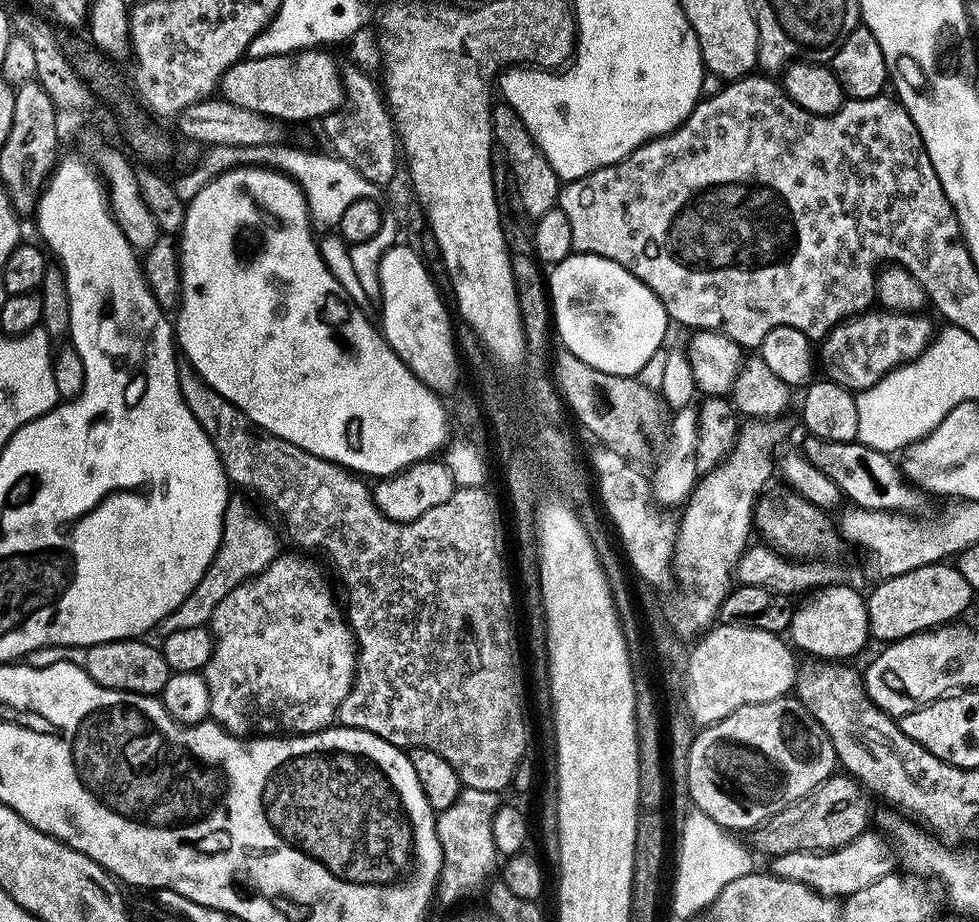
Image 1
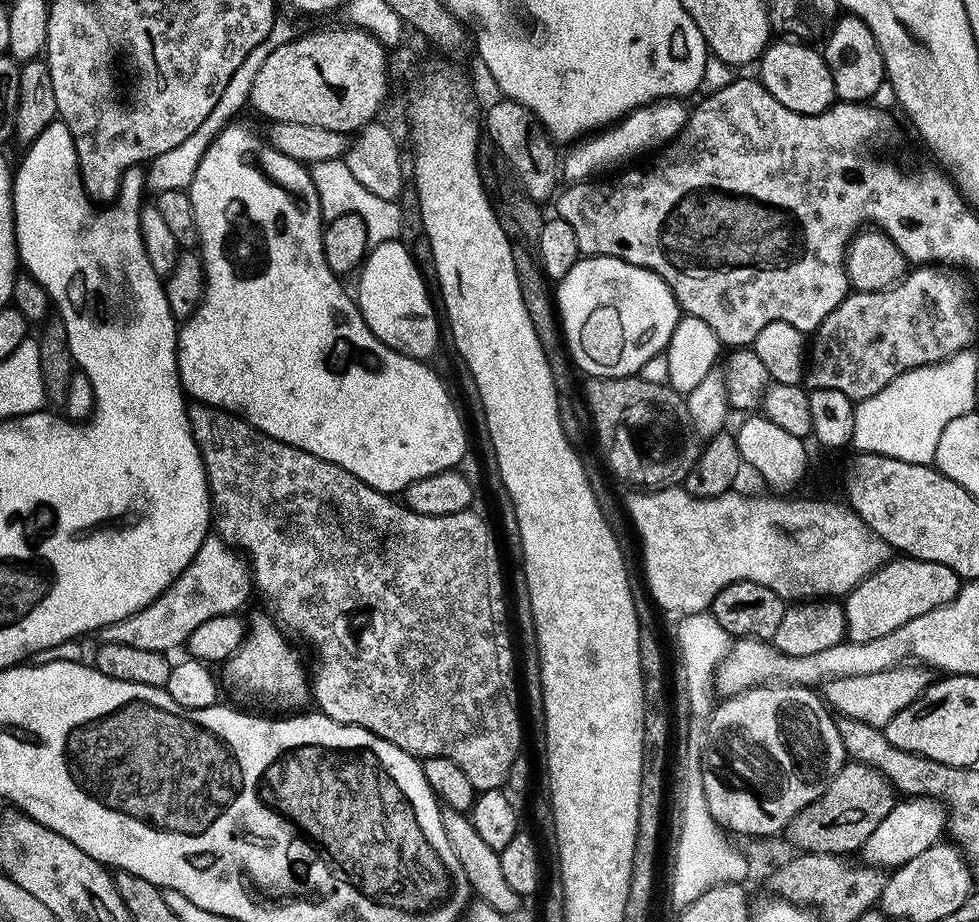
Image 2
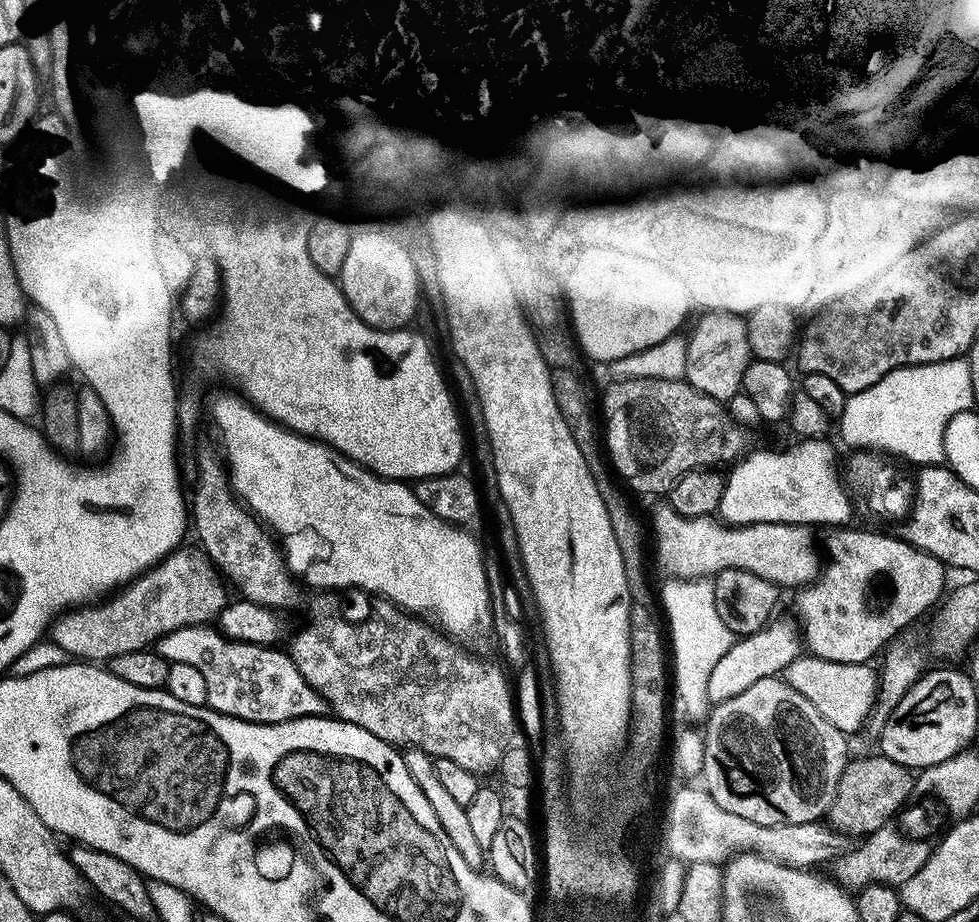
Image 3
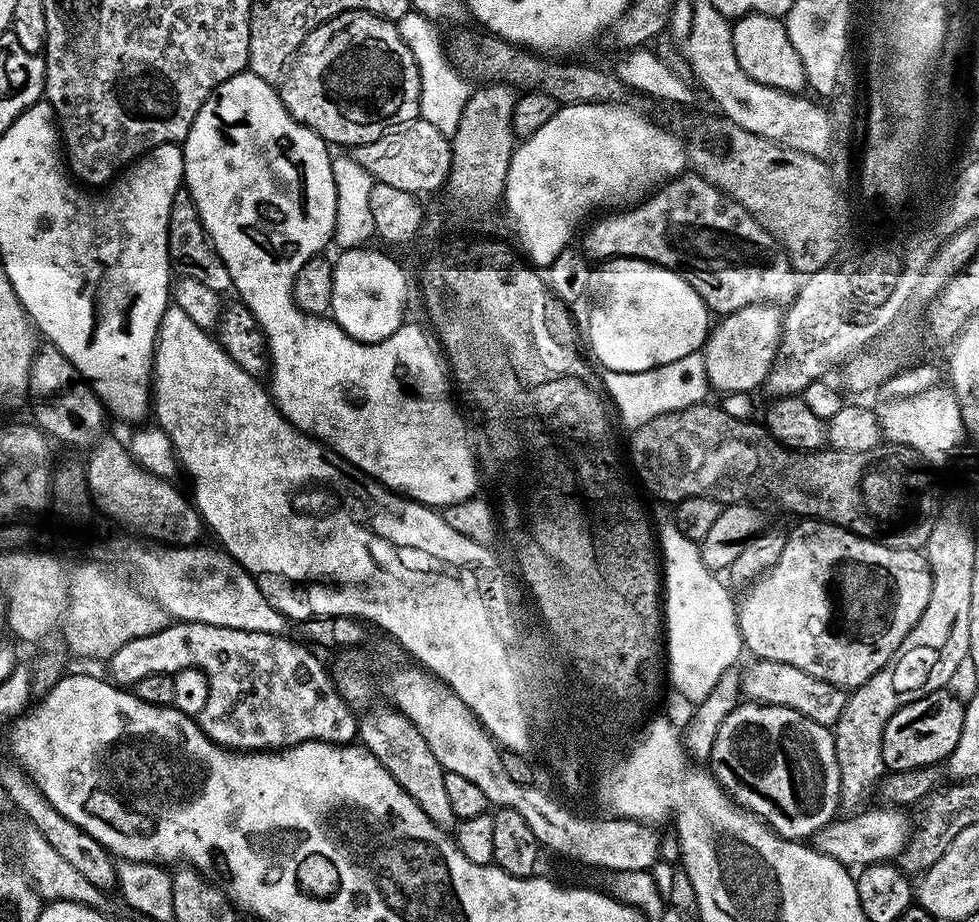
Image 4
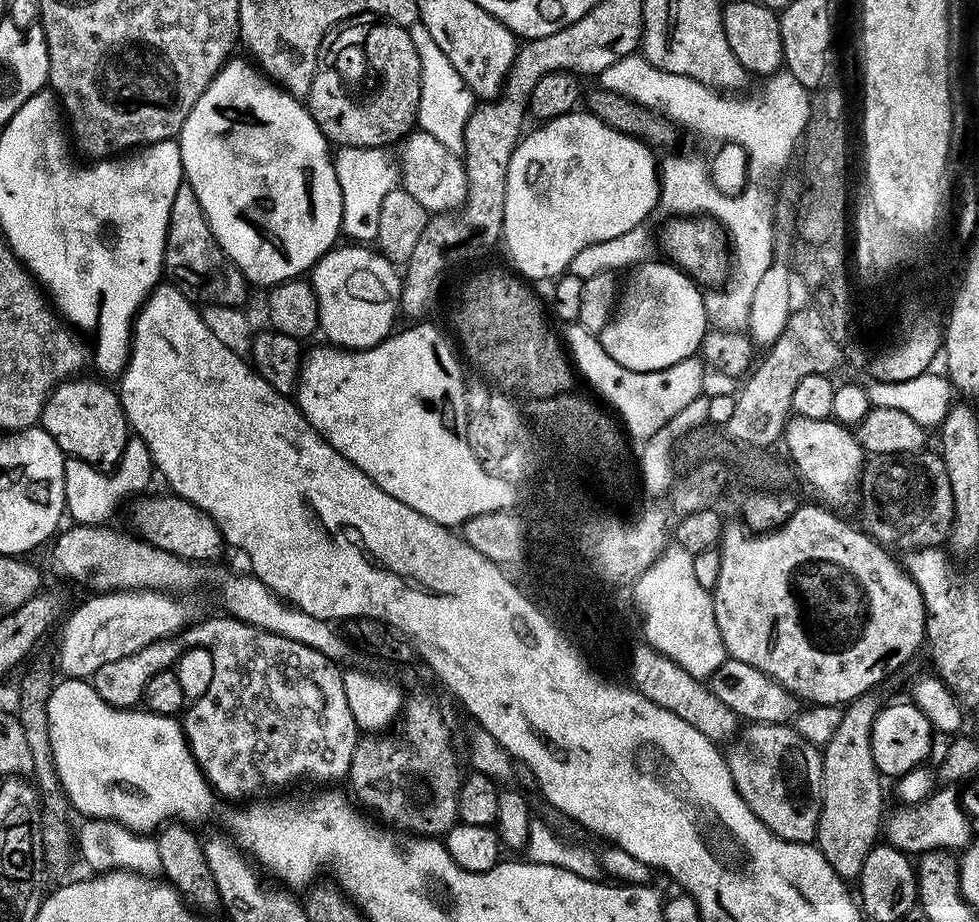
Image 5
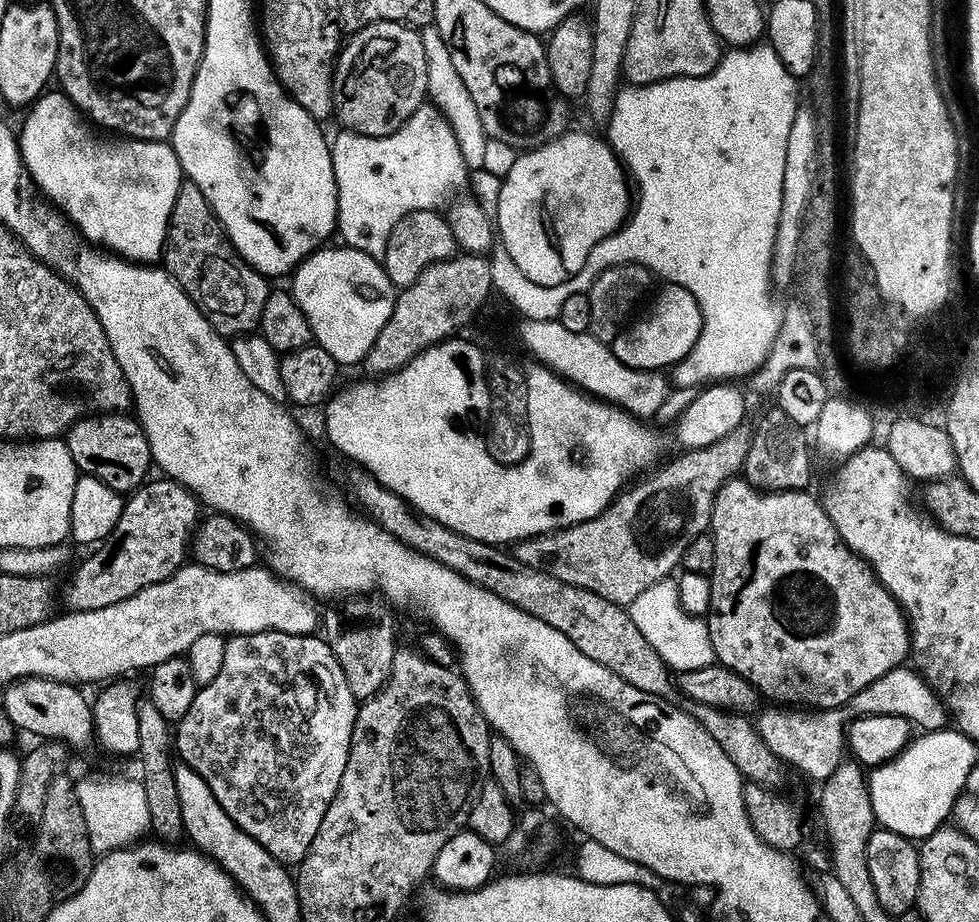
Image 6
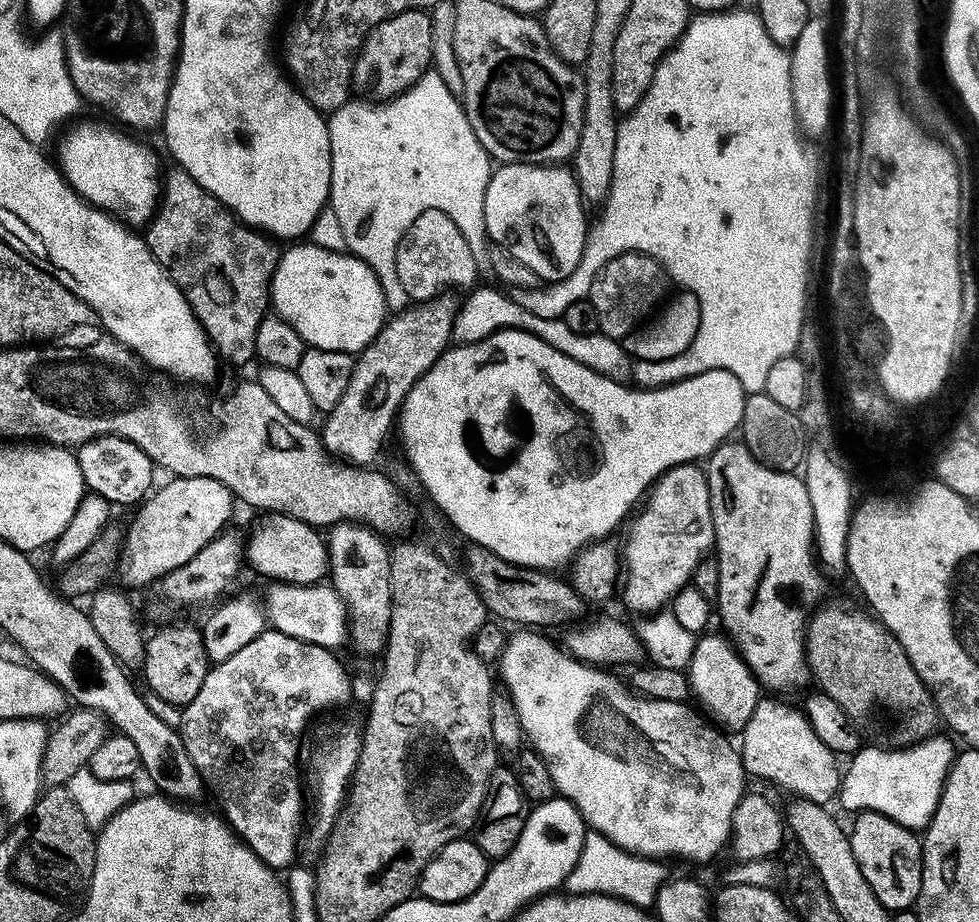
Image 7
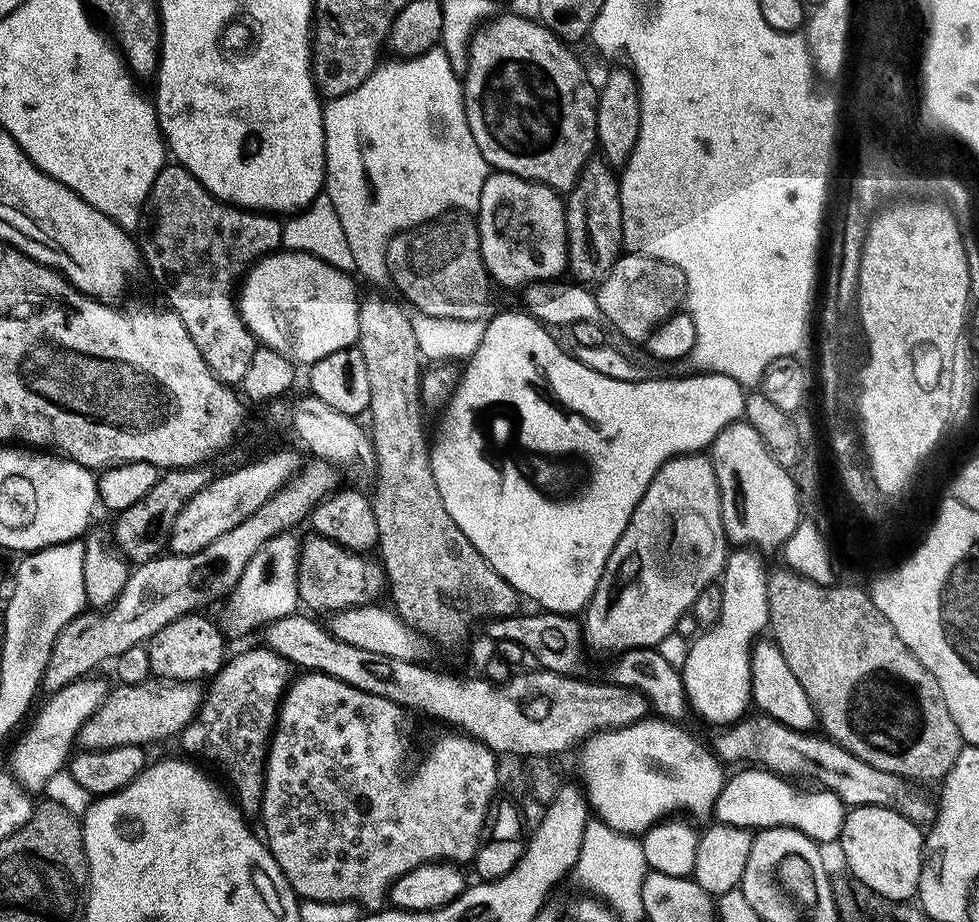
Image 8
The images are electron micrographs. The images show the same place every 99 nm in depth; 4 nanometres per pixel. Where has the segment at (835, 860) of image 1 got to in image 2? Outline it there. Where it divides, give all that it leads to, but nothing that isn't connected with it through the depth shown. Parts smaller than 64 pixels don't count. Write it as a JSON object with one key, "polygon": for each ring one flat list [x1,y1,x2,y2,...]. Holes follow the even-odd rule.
{"polygon":[[935,797,901,799,890,810,890,814,882,818,878,830,874,830,870,838,866,838,862,849,863,863,879,870,895,870,900,865,910,862,910,858,918,858,918,854,930,850,930,846,941,843,947,822,948,808]]}

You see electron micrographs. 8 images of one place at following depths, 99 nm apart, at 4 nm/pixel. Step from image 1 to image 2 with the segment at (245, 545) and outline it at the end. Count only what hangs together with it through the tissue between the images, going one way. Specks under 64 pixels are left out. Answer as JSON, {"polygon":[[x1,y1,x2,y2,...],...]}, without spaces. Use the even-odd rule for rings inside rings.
{"polygon":[[209,534,186,570,182,570,178,579,157,600,150,602,150,606,135,612,130,618,107,624,100,629,98,636,106,644,134,646,137,650,154,650,168,654,171,653,171,648,176,648,179,644,181,647,202,622,219,615,239,613,239,608,253,592,249,561,218,535]]}

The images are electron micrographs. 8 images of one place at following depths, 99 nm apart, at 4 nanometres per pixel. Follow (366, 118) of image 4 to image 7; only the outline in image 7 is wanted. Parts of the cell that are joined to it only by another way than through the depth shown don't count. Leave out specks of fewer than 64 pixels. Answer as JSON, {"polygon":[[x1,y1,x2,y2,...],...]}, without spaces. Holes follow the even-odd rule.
{"polygon":[[412,9,400,12,384,20,368,35,353,68,353,83,358,87,368,88,377,96,377,99,392,99,405,92,414,82,425,75,433,63,434,38,432,30,432,17,423,9]]}

